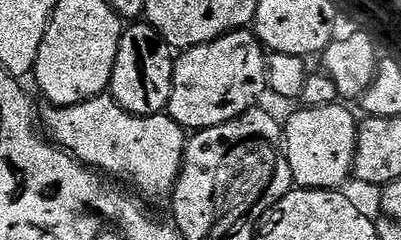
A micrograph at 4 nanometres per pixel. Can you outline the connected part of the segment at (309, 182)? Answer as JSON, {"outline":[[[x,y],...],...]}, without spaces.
{"outline":[[[344,104],[335,106],[309,106],[299,108],[283,123],[284,155],[288,158],[293,183],[305,190],[335,190],[343,187],[347,178],[353,177],[352,165],[356,159],[356,135],[358,118],[355,118]]]}

